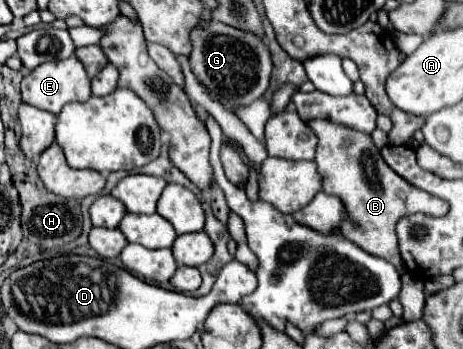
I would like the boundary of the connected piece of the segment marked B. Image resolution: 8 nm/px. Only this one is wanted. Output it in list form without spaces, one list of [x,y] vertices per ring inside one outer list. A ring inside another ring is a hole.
[[[313,120],[309,122],[309,128],[319,138],[315,164],[321,174],[323,192],[339,196],[345,206],[347,216],[341,222],[341,234],[365,252],[391,262],[399,270],[399,274],[405,274],[407,270],[395,232],[397,222],[405,214],[419,212],[437,218],[445,216],[447,202],[437,196],[425,194],[425,190],[417,190],[417,186],[405,182],[395,170],[389,170],[389,166],[385,166],[385,160],[381,160],[381,154],[371,136],[325,120]]]

